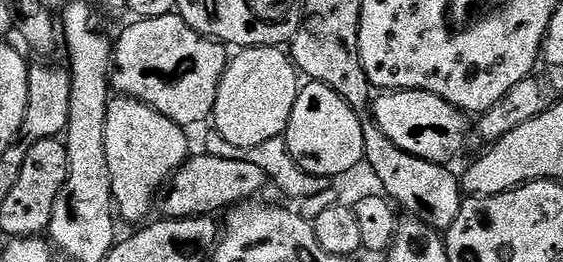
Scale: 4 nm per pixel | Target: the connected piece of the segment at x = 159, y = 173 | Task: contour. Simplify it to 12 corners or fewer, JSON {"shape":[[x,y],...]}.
{"shape":[[108,102],[113,207],[139,225],[189,157],[184,128]]}

